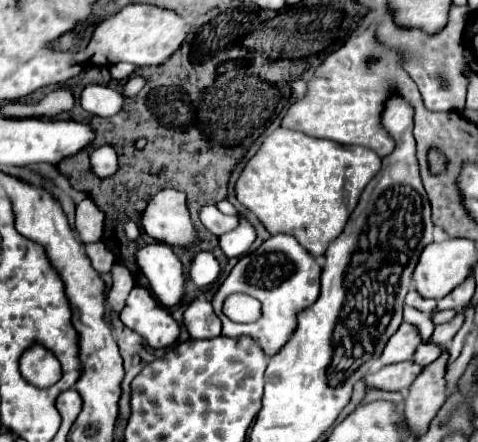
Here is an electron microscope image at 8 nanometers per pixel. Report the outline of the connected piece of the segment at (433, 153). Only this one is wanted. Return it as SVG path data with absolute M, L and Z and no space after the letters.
M431 148L431 150L429 150L427 160L429 160L429 170L431 170L431 174L443 172L443 168L447 166L447 158L445 158L437 148Z

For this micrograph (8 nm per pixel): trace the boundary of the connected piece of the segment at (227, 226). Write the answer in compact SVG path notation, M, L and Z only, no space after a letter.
M203 206L201 208L201 222L215 236L221 236L221 234L225 234L225 232L229 232L229 230L233 230L237 226L237 220L233 216L221 214L217 210L217 206Z

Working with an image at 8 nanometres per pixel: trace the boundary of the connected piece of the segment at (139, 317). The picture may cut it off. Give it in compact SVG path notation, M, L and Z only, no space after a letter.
M135 286L129 292L127 304L121 310L121 322L129 324L157 350L175 346L181 336L179 322L143 286Z

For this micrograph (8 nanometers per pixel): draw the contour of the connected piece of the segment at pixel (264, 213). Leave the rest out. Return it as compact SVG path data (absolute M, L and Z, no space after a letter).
M277 128L241 172L235 192L271 234L293 234L315 258L343 232L361 192L381 170L381 158L363 146L341 146L331 140Z

